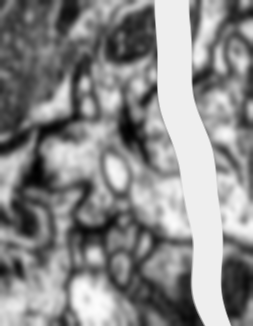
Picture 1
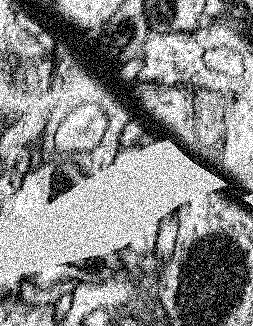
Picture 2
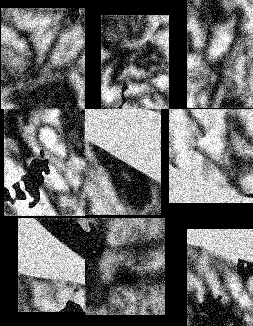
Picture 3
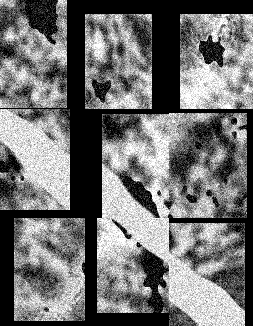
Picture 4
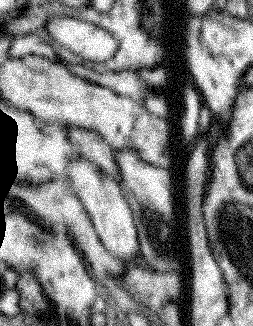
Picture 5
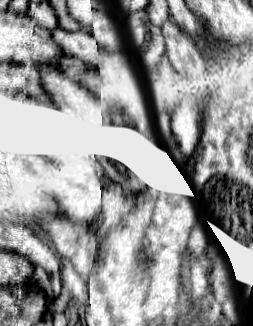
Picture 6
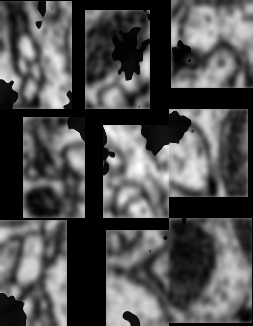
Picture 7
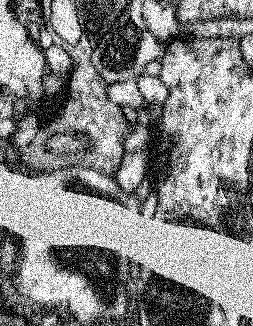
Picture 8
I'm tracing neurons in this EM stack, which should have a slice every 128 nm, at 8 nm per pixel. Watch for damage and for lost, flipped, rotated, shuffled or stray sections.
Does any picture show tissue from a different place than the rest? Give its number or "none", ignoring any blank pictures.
4

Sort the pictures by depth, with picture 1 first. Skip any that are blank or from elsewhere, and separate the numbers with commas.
1, 7, 2, 8, 3, 6, 5

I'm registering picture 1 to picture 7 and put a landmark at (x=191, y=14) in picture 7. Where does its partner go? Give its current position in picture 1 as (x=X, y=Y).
(x=211, y=32)

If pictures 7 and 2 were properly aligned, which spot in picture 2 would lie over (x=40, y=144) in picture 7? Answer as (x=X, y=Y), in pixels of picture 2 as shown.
(x=39, y=120)

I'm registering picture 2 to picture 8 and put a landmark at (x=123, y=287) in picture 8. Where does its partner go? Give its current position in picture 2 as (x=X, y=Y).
(x=158, y=303)

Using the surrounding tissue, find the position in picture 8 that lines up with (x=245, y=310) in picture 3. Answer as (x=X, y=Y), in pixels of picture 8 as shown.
(x=35, y=324)

